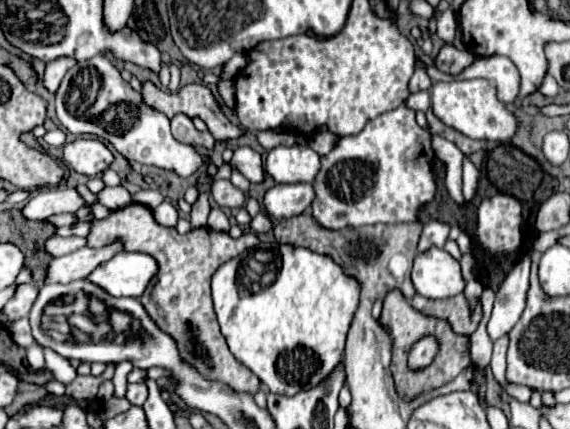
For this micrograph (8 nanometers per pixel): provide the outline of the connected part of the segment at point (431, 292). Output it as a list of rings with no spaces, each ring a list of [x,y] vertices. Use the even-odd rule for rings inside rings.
[[[435,246],[415,256],[411,282],[417,294],[425,298],[449,298],[465,288],[459,262],[447,250]]]

